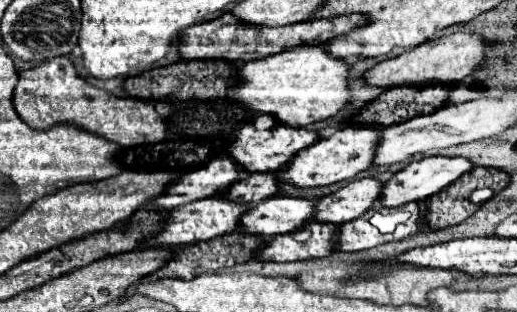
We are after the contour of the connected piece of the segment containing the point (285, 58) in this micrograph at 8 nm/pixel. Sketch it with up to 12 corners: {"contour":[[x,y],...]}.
{"contour":[[323,46],[245,62],[229,96],[309,126],[349,106],[351,64]]}

